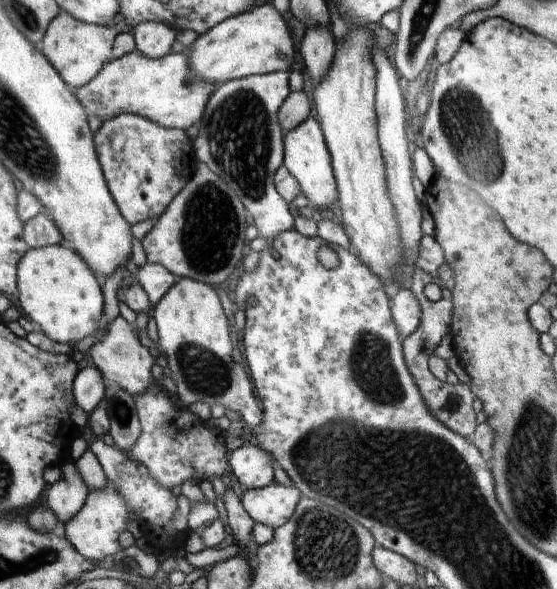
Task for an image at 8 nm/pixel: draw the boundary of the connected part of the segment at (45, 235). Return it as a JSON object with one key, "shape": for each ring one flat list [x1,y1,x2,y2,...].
{"shape":[[46,213,39,214,25,223,23,238,29,249,63,244,62,233]]}

